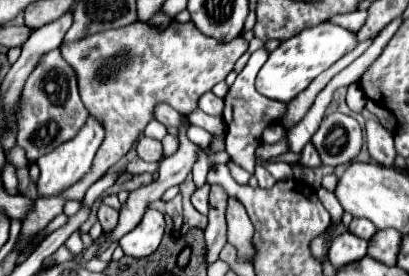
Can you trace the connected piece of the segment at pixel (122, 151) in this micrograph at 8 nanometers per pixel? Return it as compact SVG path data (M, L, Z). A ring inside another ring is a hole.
M171 21L165 29L157 29L149 23L133 23L129 27L89 35L85 41L81 39L77 43L61 45L63 59L77 73L81 101L85 103L89 115L97 117L97 121L105 125L105 139L95 155L89 175L61 195L39 197L35 201L33 211L21 225L21 237L29 239L37 231L45 229L51 219L63 213L67 199L81 201L85 191L101 179L109 167L127 155L145 125L153 119L157 103L167 103L183 115L193 113L199 97L227 77L247 47L249 43L243 35L233 41L217 41L213 37L205 37L193 23L177 21Z

